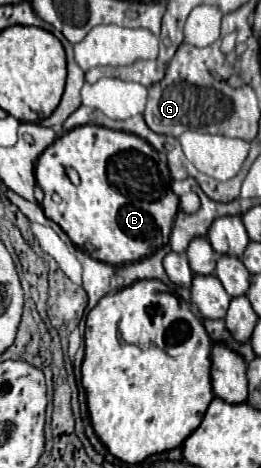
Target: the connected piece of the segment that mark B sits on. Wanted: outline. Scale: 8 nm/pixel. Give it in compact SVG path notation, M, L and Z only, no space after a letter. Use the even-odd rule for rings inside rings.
M95 124L73 128L39 156L35 178L45 194L41 202L45 216L59 224L79 250L99 262L133 264L169 242L179 196L171 190L165 156L135 134ZM67 170L79 174L79 186L69 182Z

